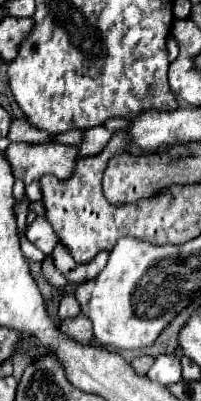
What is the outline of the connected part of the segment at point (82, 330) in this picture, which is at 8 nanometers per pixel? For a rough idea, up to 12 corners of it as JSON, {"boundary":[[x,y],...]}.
{"boundary":[[64,318],[60,330],[80,344],[92,340],[90,318]]}

